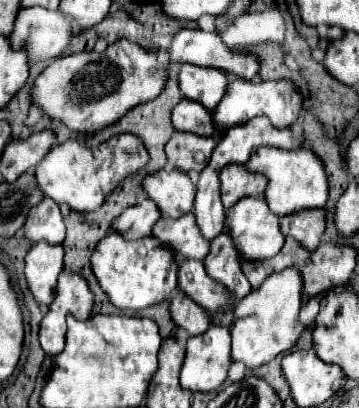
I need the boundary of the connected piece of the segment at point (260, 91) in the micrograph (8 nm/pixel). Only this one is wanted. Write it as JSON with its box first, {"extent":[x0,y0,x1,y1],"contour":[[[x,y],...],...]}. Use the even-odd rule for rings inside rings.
{"extent":[211,79,303,135],"contour":[[[235,79],[227,85],[223,99],[211,111],[211,121],[213,121],[215,129],[221,135],[231,127],[245,125],[249,119],[261,117],[261,115],[269,117],[269,121],[275,129],[285,129],[297,119],[297,115],[301,111],[301,103],[303,103],[303,97],[291,81],[283,79],[283,81],[259,81],[257,83],[257,81],[239,81],[239,79]]]}

